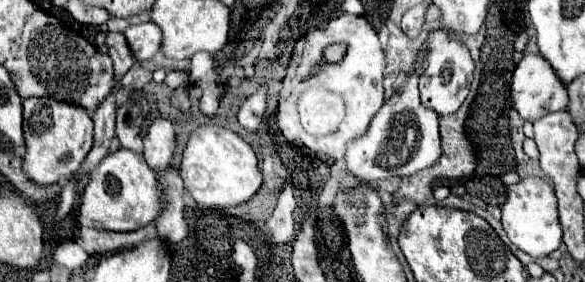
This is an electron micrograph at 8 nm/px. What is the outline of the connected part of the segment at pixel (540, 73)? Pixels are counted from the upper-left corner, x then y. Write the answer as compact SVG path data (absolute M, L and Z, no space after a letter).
M525 54L513 72L511 100L521 118L533 122L543 118L545 114L565 110L569 98L567 98L567 86L559 80L559 76L555 76L555 70L551 68L551 64L547 64L547 60L543 60L543 56L539 54Z

